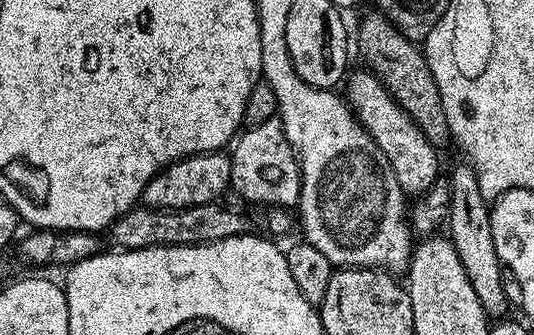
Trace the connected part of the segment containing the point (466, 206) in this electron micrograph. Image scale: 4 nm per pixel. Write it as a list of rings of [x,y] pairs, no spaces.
[[[462,163],[449,173],[449,208],[447,210],[447,236],[452,241],[455,251],[459,251],[459,263],[463,263],[463,271],[467,271],[467,279],[471,279],[471,287],[475,287],[475,295],[479,295],[479,303],[483,303],[490,318],[501,319],[511,309],[503,291],[501,278],[502,263],[495,251],[495,239],[491,237],[490,202],[483,199],[479,191],[479,179],[472,165]]]

